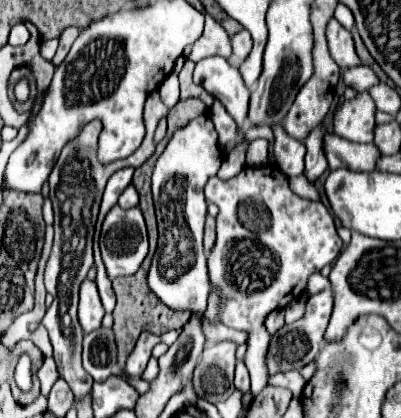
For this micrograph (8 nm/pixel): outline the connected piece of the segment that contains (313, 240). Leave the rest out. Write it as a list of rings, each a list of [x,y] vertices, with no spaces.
[[[244,166],[242,172],[230,180],[220,180],[218,176],[210,178],[206,184],[206,200],[214,202],[220,212],[216,216],[216,246],[212,248],[208,256],[208,272],[210,282],[224,292],[224,320],[222,324],[236,328],[236,330],[248,330],[248,352],[246,352],[246,366],[250,370],[252,380],[252,396],[256,398],[264,386],[268,384],[268,368],[256,368],[256,362],[250,362],[250,346],[262,344],[262,324],[264,318],[276,310],[284,308],[296,290],[296,298],[304,292],[308,278],[314,272],[320,272],[324,264],[332,264],[340,250],[342,240],[336,234],[334,218],[328,212],[328,208],[320,202],[310,202],[300,196],[296,196],[290,188],[290,178],[276,166]]]

